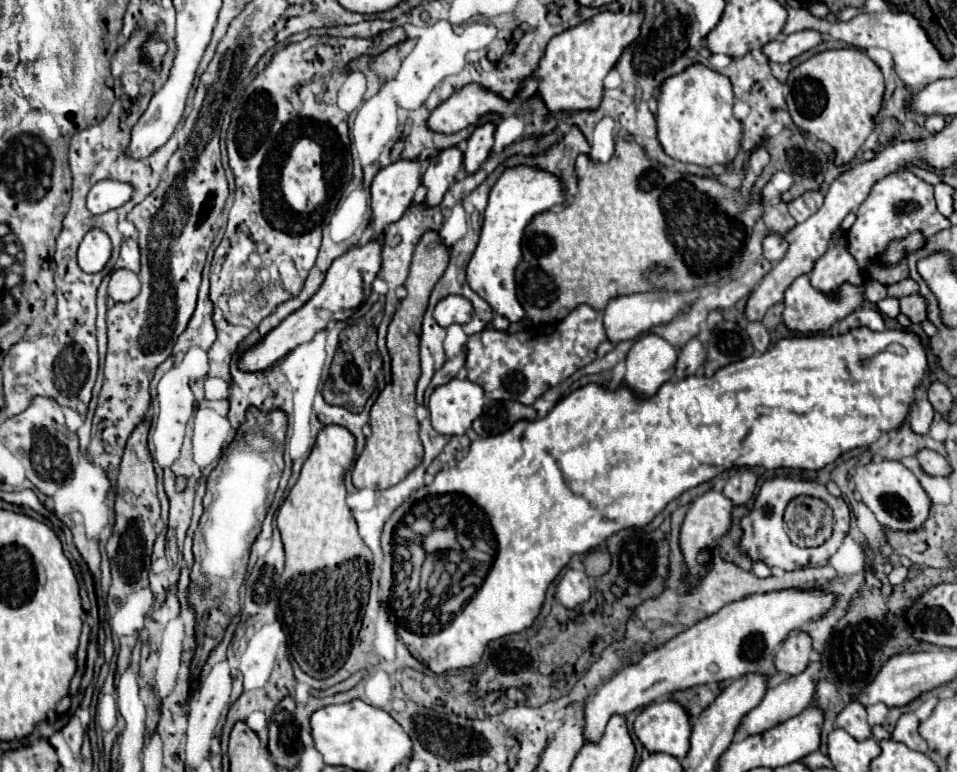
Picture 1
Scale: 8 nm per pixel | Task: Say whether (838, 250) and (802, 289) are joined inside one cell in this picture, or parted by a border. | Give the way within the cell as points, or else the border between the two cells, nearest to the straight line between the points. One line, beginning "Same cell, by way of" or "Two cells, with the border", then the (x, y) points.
Two cells, with the border (809, 275), (812, 286), (826, 294), (835, 293), (843, 283), (862, 285), (865, 282)

